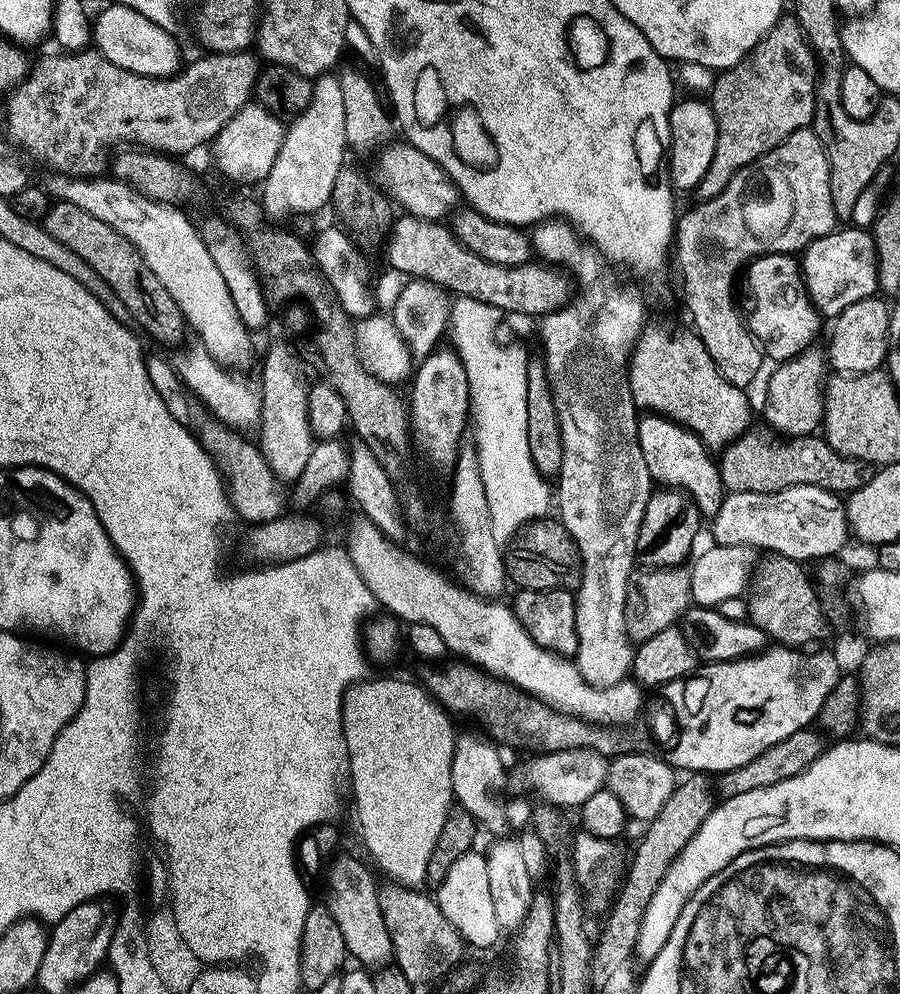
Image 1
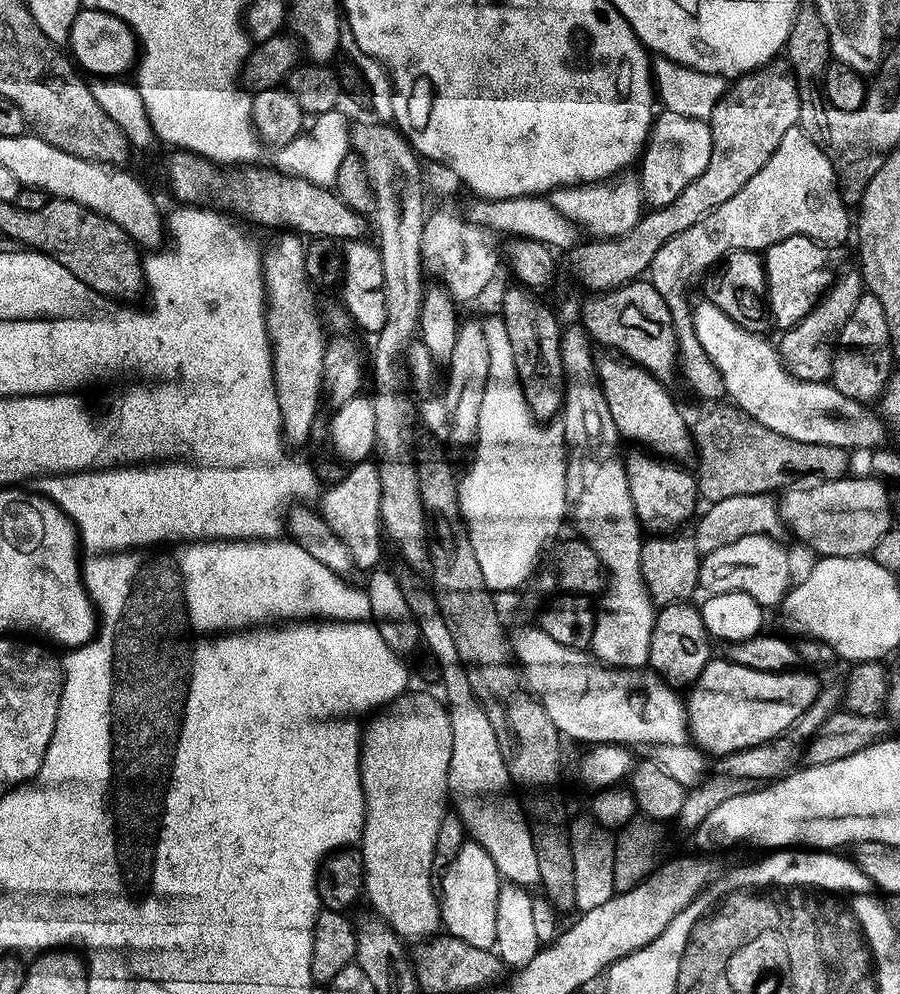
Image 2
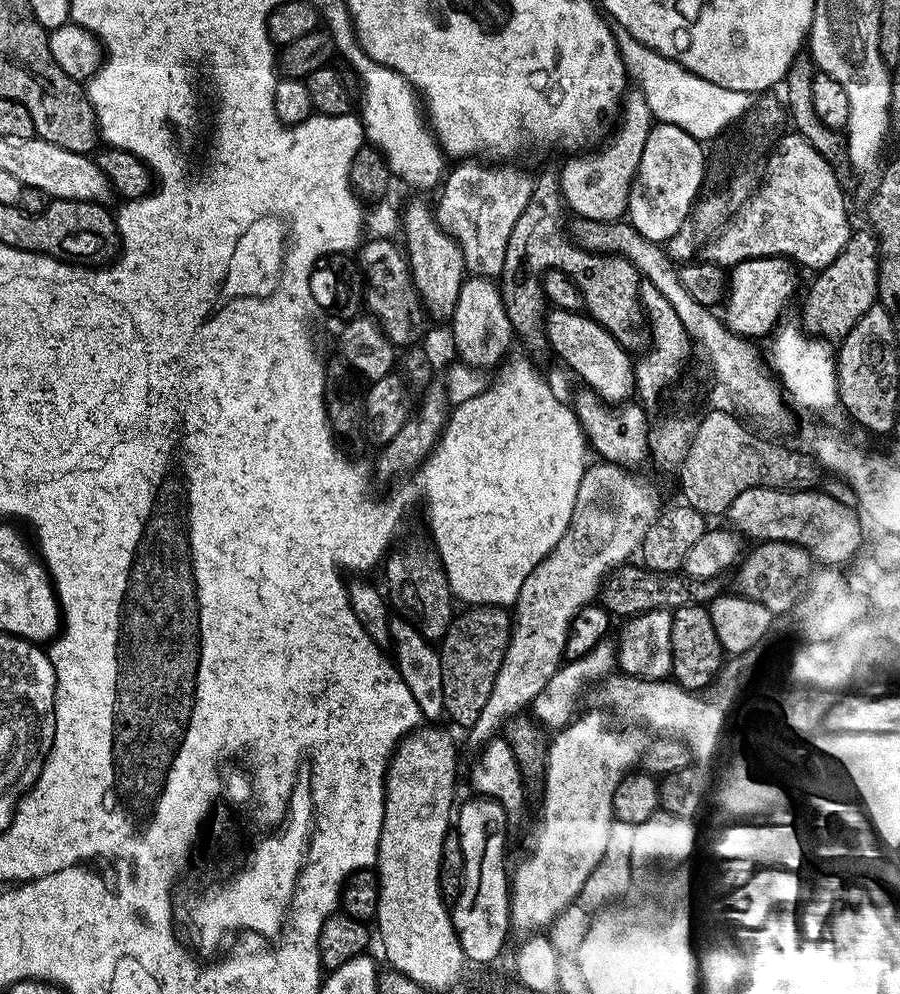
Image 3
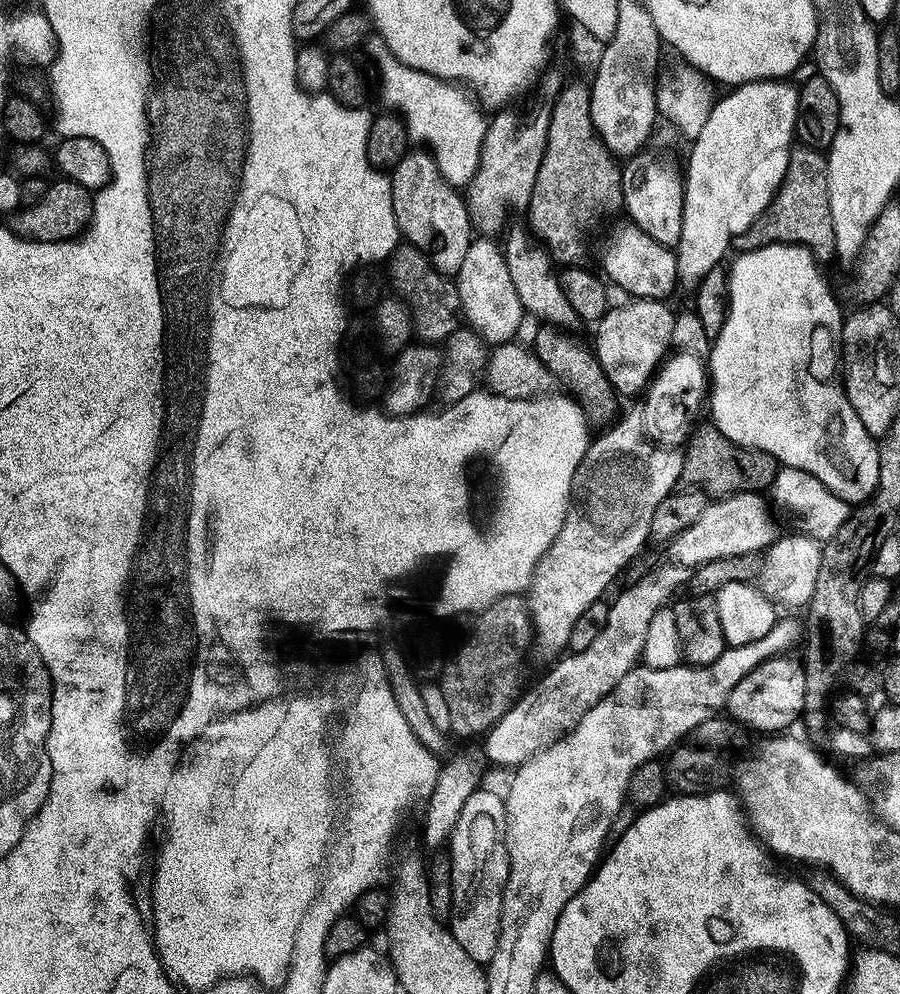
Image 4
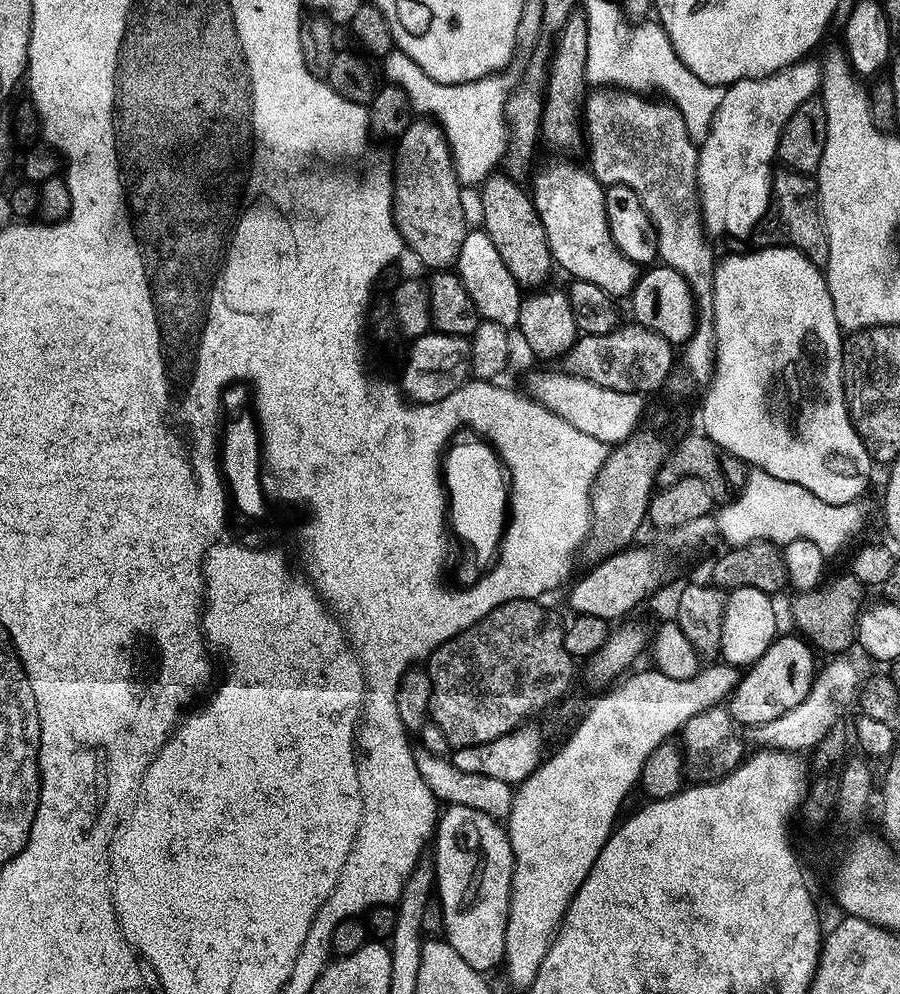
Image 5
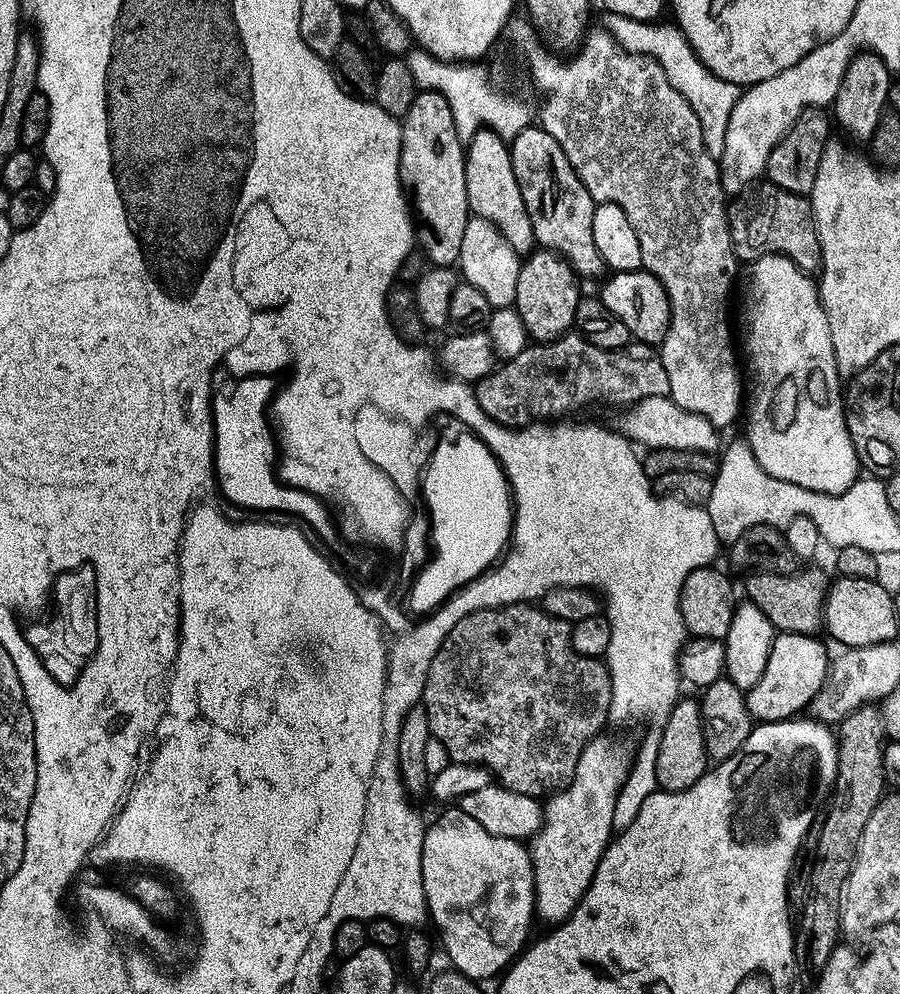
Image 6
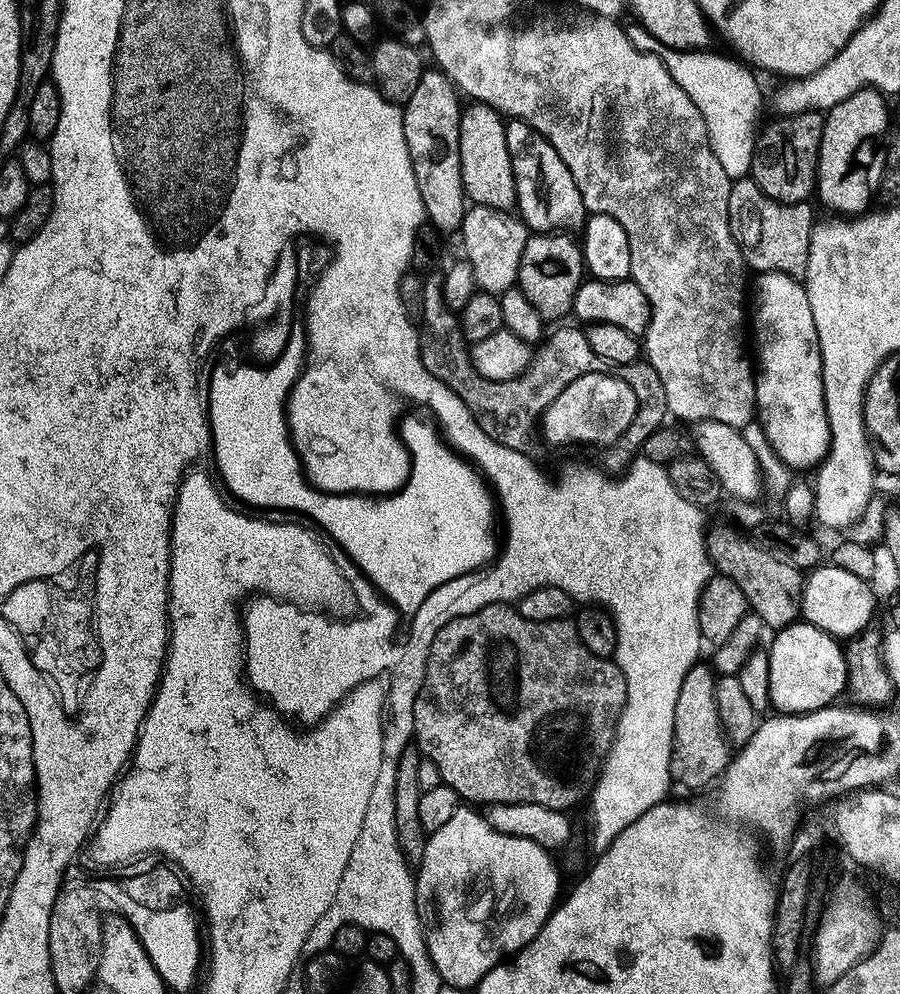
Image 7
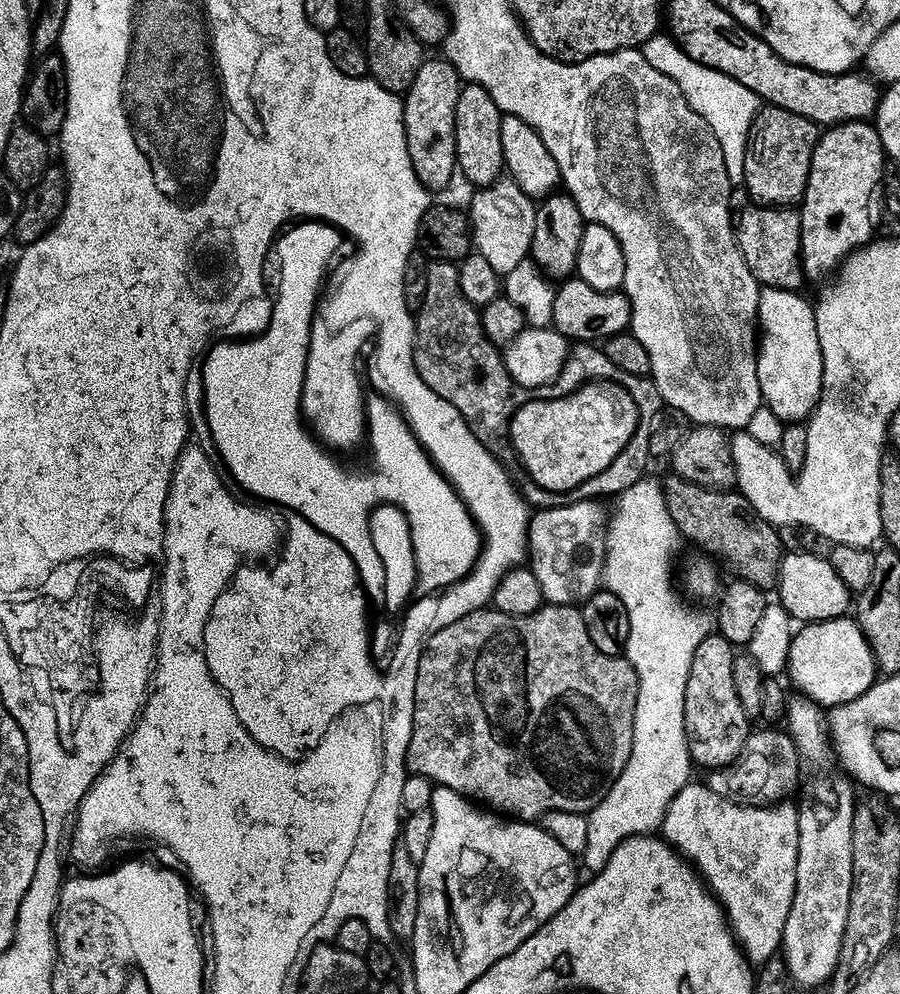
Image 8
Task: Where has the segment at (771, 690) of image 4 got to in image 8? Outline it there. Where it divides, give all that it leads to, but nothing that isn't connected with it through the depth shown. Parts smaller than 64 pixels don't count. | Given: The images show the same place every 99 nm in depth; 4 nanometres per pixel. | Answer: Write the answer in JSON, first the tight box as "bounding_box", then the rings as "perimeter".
{"bounding_box":[786,615,878,710],"perimeter":[[[847,615],[835,616],[833,620],[805,623],[801,628],[804,629],[801,632],[799,629],[790,642],[786,669],[786,676],[792,679],[792,684],[797,688],[796,692],[801,697],[807,697],[819,706],[831,710],[838,704],[845,704],[858,698],[871,684],[876,683],[878,671],[875,658],[872,656],[871,646],[868,645],[867,639],[855,619],[849,618]]]}

